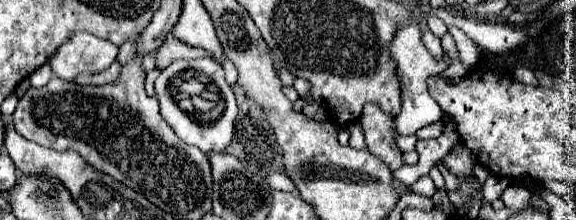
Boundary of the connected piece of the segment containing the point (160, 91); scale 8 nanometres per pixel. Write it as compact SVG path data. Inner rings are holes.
M198 58L198 60L174 60L170 66L166 66L162 72L160 72L160 76L156 78L156 82L154 82L154 88L156 88L156 98L158 98L158 102L160 102L160 116L170 124L170 128L176 132L176 136L180 138L180 140L184 140L186 144L190 144L190 146L196 146L196 148L200 148L202 152L222 152L228 144L230 144L230 140L232 140L232 136L234 136L234 118L236 118L236 112L238 112L238 108L236 108L236 100L234 100L234 92L232 92L232 88L230 88L230 84L224 80L224 70L222 70L222 66L216 62L216 60L212 60L212 58ZM188 68L192 68L192 70L196 70L196 72L202 72L205 74L218 86L218 92L220 92L220 98L222 98L222 102L224 102L224 110L222 112L196 112L194 110L194 118L186 112L184 114L184 110L180 110L178 108L178 104L170 98L170 94L168 94L168 84L170 84L170 80L176 76L176 74L180 74L180 72L184 72L184 70L188 70Z

